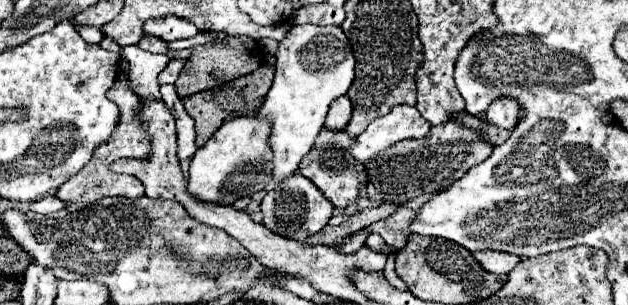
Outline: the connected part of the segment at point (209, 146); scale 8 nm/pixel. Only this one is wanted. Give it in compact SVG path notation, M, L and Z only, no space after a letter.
M235 118L225 122L213 138L201 146L191 158L187 190L193 198L213 204L233 204L243 196L251 196L271 180L271 152L267 152L269 124L257 118Z

